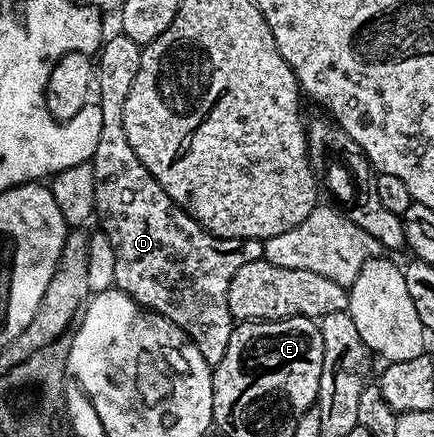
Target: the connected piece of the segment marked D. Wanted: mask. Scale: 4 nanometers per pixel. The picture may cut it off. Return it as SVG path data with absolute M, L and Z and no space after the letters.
M122 34L108 35L97 53L97 103L103 125L101 139L94 144L95 157L89 161L95 175L95 216L99 220L98 227L116 254L114 287L129 294L129 298L136 300L142 308L161 314L170 324L176 324L191 338L197 350L201 350L205 362L214 366L225 358L225 346L229 346L233 327L233 317L227 309L229 282L241 266L263 259L263 241L253 238L222 240L212 232L206 232L184 208L169 198L169 194L165 194L165 190L161 190L153 174L149 174L137 154L133 154L133 146L129 146L129 138L125 138L123 111L125 98L129 98L129 90L133 87L133 78L137 78L141 66L142 53L140 44Z

